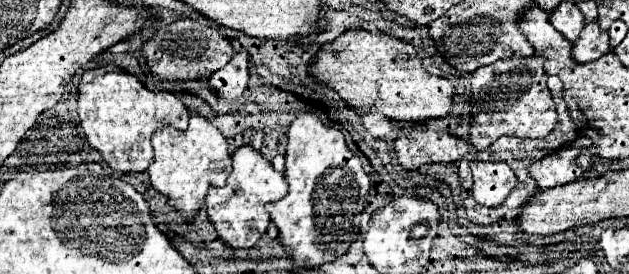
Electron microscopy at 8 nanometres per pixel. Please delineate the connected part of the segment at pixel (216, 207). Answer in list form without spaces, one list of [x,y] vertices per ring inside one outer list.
[[[242,146],[234,154],[236,166],[238,166],[238,180],[232,180],[224,188],[210,188],[206,196],[206,212],[210,222],[216,228],[218,238],[230,246],[230,248],[252,248],[258,244],[260,236],[266,232],[270,224],[270,216],[266,212],[268,202],[276,202],[288,194],[288,184],[284,180],[284,174],[276,172],[264,156],[250,148]]]

